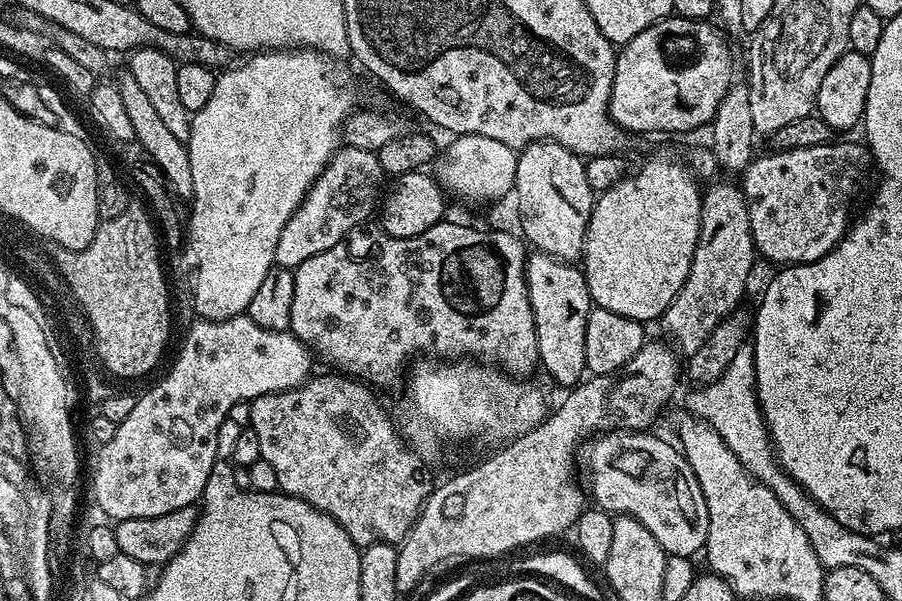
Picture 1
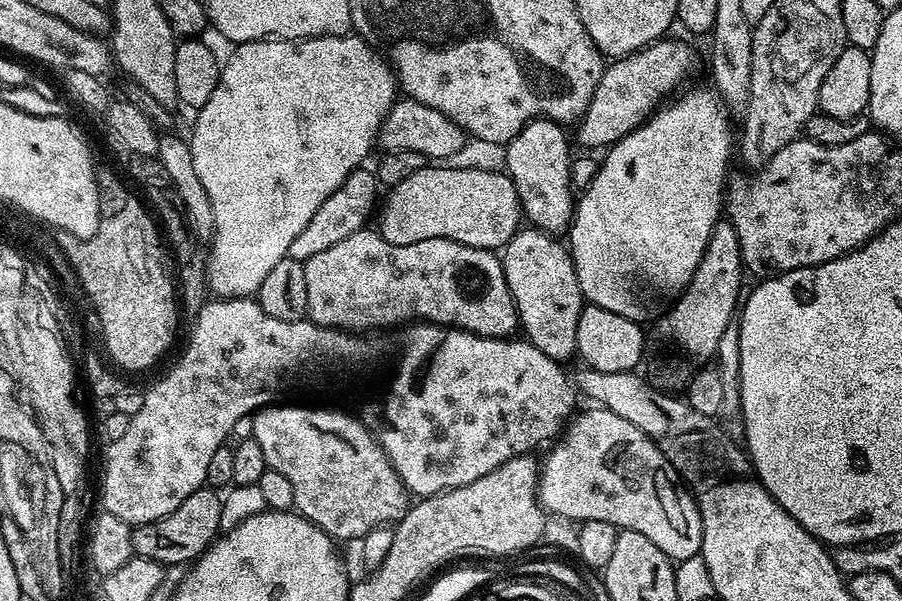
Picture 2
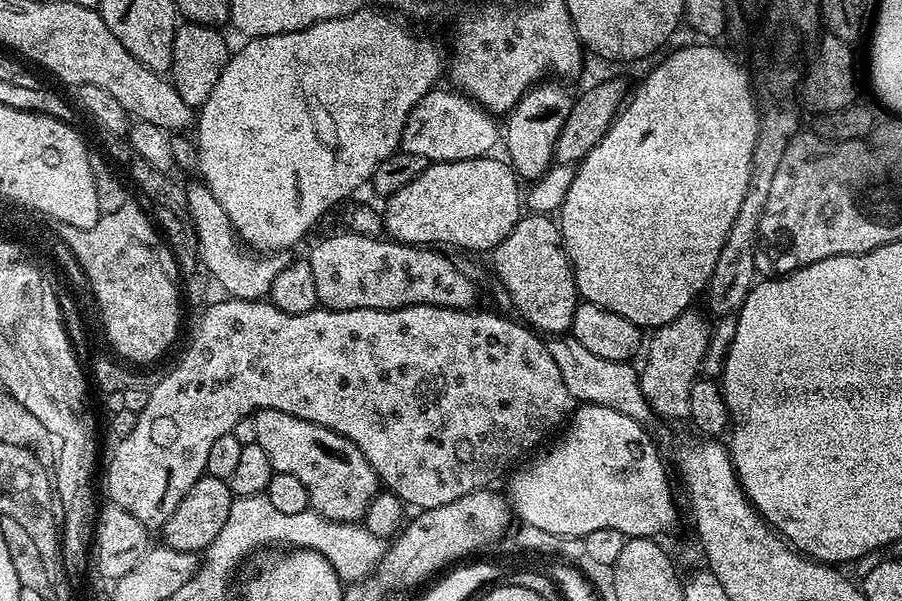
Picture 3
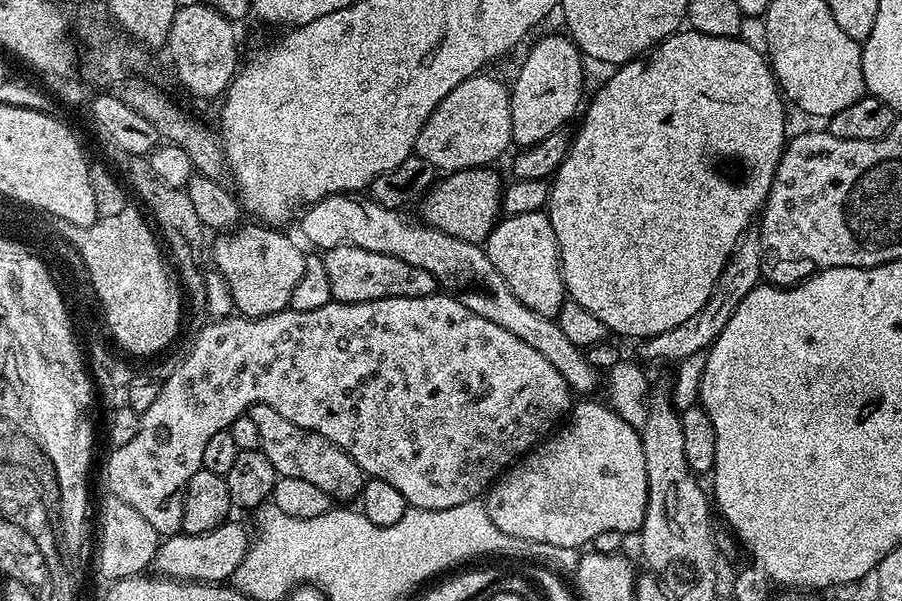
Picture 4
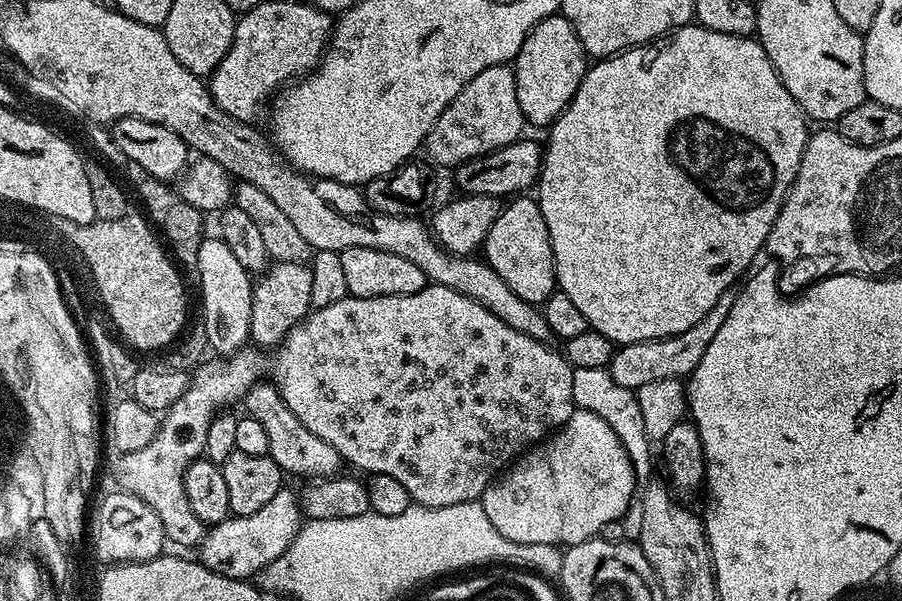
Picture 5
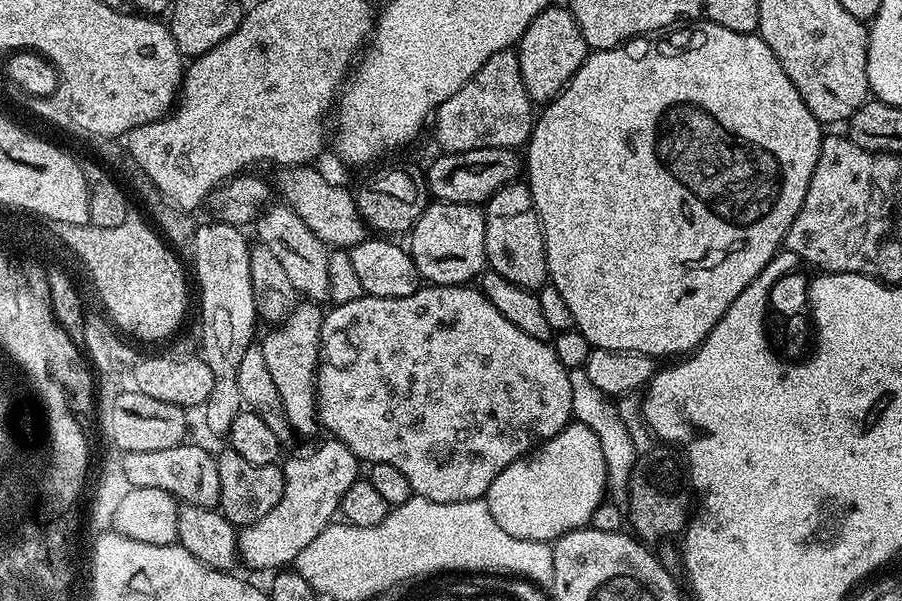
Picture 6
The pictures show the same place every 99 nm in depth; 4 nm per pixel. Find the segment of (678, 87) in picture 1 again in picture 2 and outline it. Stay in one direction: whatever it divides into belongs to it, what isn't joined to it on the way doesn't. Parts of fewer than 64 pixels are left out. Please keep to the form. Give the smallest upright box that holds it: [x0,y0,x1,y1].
[574,38,692,150]

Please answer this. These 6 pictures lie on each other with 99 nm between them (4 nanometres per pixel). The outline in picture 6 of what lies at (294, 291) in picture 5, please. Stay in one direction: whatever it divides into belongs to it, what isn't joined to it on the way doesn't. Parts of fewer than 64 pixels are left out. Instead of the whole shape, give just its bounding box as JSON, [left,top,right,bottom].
[258,302,325,437]

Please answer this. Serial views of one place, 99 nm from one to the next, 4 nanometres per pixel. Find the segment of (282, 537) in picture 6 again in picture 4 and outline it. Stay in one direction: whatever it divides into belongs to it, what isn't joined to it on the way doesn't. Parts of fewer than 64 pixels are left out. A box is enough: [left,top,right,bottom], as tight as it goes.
[152,520,250,584]

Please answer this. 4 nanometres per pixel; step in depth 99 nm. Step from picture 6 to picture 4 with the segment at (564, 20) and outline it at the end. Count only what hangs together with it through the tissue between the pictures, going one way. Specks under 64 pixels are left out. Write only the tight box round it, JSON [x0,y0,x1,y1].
[510,34,585,148]

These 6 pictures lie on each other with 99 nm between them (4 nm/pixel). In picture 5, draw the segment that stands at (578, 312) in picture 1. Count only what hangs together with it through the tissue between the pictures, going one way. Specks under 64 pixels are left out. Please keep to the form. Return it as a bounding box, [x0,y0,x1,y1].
[482,194,557,306]

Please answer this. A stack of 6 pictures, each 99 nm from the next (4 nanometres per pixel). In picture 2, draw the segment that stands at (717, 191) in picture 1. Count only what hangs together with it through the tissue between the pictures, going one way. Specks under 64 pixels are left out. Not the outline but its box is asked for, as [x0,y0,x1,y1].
[647,222,746,390]

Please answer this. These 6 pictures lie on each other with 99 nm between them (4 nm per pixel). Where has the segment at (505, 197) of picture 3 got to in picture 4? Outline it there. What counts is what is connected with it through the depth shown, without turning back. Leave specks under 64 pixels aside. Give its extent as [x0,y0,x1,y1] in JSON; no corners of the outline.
[420,168,502,244]

